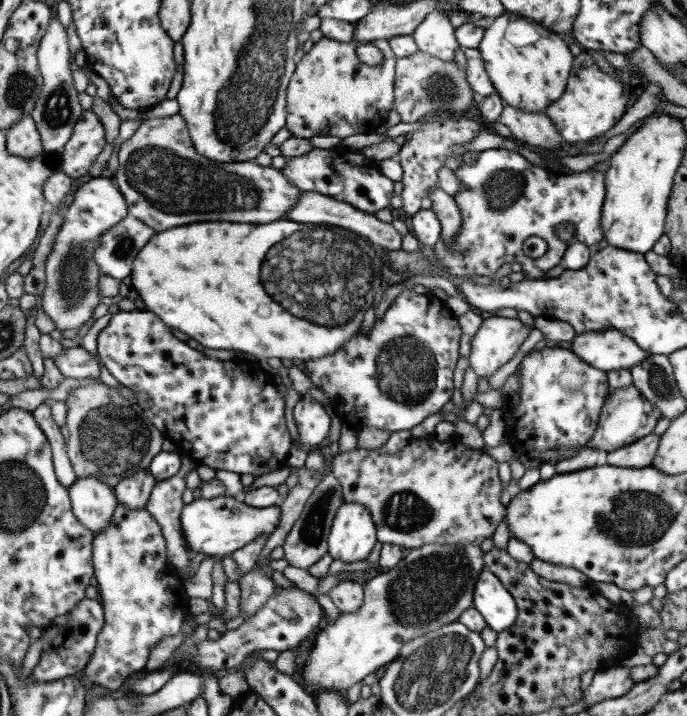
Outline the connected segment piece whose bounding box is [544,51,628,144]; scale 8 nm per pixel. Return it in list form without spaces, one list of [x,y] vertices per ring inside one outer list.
[[[583,51],[572,61],[565,90],[555,102],[545,107],[544,113],[551,120],[557,134],[567,143],[585,142],[597,138],[612,128],[626,111],[627,93],[625,86],[613,80],[609,74],[599,70],[589,52]]]

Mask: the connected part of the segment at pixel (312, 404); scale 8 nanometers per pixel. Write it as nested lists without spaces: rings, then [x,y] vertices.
[[[304,396],[293,408],[293,418],[299,440],[310,450],[328,437],[330,418],[324,412],[321,404],[314,399]]]

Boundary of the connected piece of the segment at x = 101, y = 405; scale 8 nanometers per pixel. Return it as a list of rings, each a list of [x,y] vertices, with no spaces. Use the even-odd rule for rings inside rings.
[[[98,376],[82,380],[78,387],[71,389],[64,402],[67,409],[65,428],[69,431],[69,439],[64,442],[64,449],[77,480],[95,476],[100,482],[114,487],[119,480],[147,469],[155,454],[161,451],[164,438],[143,415],[143,410],[123,398],[115,387],[101,383]]]

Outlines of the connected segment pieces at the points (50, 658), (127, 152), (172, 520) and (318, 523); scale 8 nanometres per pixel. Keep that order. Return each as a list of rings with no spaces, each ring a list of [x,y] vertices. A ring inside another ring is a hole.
[[[81,598],[68,613],[68,620],[58,627],[57,635],[51,640],[48,647],[43,649],[38,662],[32,668],[30,676],[33,681],[43,683],[75,675],[89,662],[91,652],[95,648],[97,634],[103,626],[104,618],[98,600]]]
[[[179,113],[141,120],[135,133],[120,144],[117,160],[117,171],[111,178],[125,200],[127,214],[141,220],[155,233],[167,230],[171,226],[209,222],[209,220],[247,222],[247,224],[269,224],[275,220],[285,220],[285,212],[289,212],[302,196],[299,187],[287,181],[287,177],[271,165],[259,165],[252,160],[222,163],[197,154],[191,146],[187,125]]]
[[[182,453],[180,456],[180,468],[177,474],[170,478],[156,481],[144,506],[144,509],[149,513],[149,515],[159,523],[163,539],[165,540],[166,559],[171,566],[176,568],[177,571],[186,570],[192,557],[192,555],[187,552],[187,548],[185,548],[182,540],[181,530],[179,527],[179,513],[181,513],[181,509],[184,505],[181,501],[183,500],[183,498],[181,498],[181,494],[183,494],[183,490],[186,488],[185,477],[188,472],[196,470],[198,466],[199,464],[192,461],[186,453]]]
[[[327,474],[319,481],[305,504],[300,515],[292,524],[290,532],[286,535],[285,541],[281,546],[283,549],[283,559],[286,559],[287,566],[307,569],[311,564],[315,564],[326,552],[326,541],[329,535],[331,520],[337,512],[337,508],[343,504],[339,482],[332,475]]]

